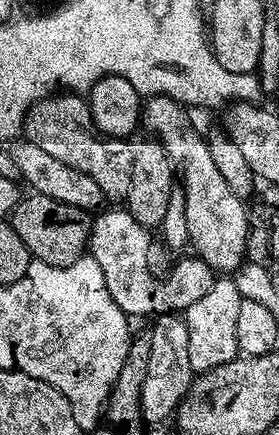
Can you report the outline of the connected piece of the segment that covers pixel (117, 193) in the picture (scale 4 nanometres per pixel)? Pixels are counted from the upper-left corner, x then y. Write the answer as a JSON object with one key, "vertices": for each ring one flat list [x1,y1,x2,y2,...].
{"vertices":[[76,93,45,95,25,112,22,135,27,142,38,145,38,149,58,157,58,161,74,165,74,169,82,169,82,173,90,173,90,177,98,181,98,189,104,191,105,200,126,199,131,167,130,142,105,137,93,130,87,98]]}

